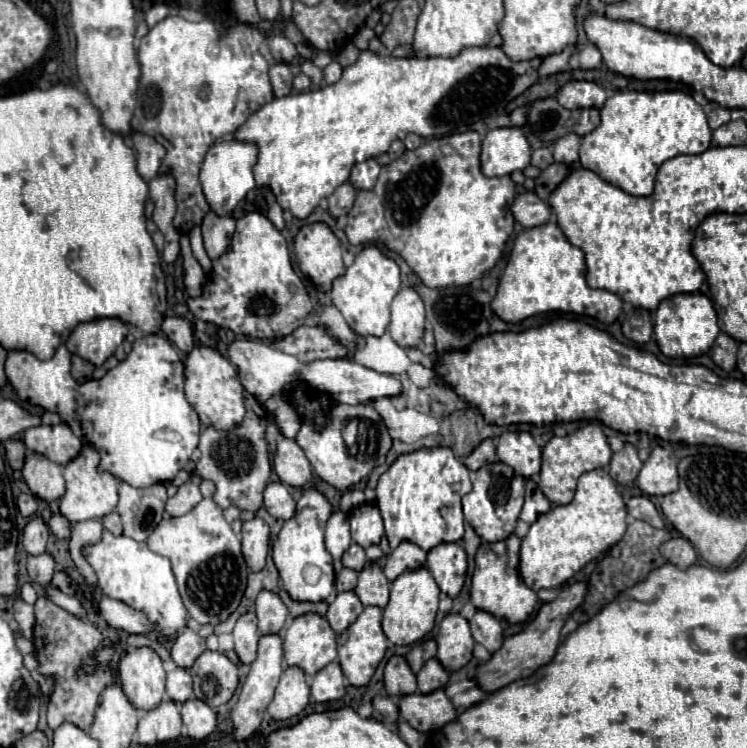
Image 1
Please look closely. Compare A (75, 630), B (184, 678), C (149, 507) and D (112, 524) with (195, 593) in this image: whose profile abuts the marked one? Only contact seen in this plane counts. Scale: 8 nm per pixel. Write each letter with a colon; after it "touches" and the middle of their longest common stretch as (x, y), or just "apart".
A: apart
B: apart
C: touches (155, 528)
D: apart

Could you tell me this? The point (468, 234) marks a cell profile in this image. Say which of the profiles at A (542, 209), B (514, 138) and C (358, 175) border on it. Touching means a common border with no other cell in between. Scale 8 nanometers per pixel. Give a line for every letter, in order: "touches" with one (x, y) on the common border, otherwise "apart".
A: touches (510, 209)
B: touches (481, 168)
C: touches (375, 184)

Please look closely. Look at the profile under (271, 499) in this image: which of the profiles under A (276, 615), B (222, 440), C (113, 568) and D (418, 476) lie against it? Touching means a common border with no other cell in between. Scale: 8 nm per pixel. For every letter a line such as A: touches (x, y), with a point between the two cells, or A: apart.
A: apart
B: touches (263, 492)
C: apart
D: apart

